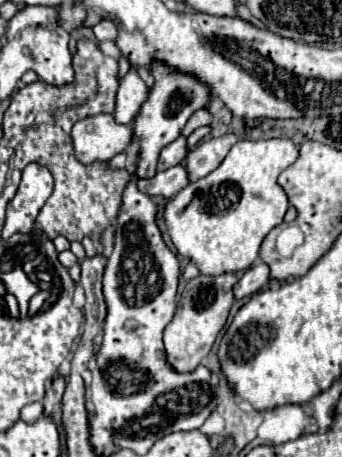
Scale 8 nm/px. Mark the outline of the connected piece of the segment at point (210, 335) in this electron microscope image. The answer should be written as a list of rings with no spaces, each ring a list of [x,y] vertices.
[[[229,272],[229,274],[219,274],[219,276],[199,274],[197,278],[187,282],[187,286],[179,298],[177,312],[175,312],[173,320],[167,324],[165,334],[163,334],[167,362],[175,372],[179,372],[179,374],[193,372],[201,364],[201,360],[209,354],[209,350],[211,350],[217,334],[225,326],[229,310],[235,302],[233,286],[237,280],[239,278],[233,272]]]

